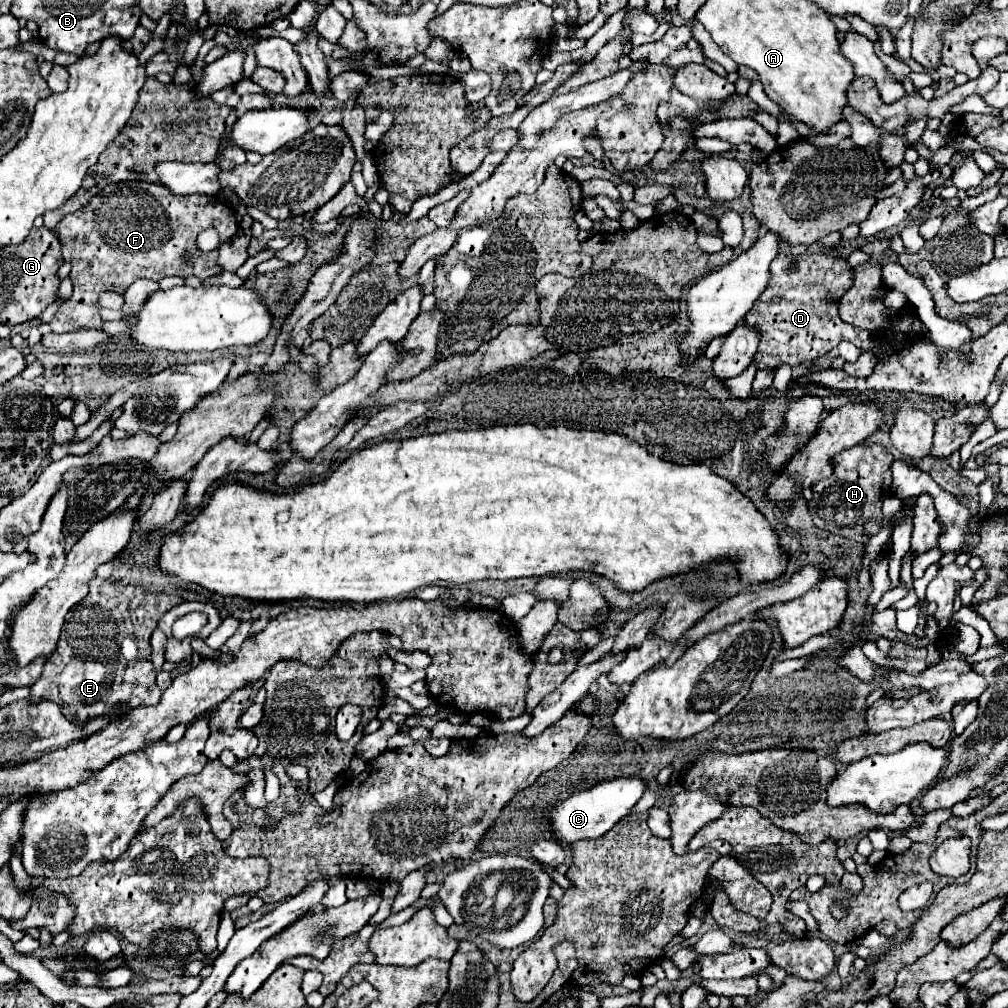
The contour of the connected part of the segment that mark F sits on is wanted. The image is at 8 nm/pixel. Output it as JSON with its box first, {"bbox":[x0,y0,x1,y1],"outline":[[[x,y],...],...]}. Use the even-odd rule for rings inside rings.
{"bbox":[49,182,239,334],"outline":[[[119,182],[119,184],[105,186],[97,196],[91,198],[91,202],[87,206],[65,216],[57,226],[61,246],[63,246],[63,258],[65,258],[65,262],[69,262],[73,266],[71,274],[69,274],[69,278],[73,280],[73,294],[49,322],[51,330],[59,332],[59,334],[77,332],[81,328],[101,330],[103,318],[99,316],[99,310],[93,308],[93,304],[97,304],[97,300],[99,300],[99,294],[107,292],[107,290],[125,294],[125,290],[137,278],[149,278],[149,280],[159,282],[165,276],[187,278],[193,274],[193,276],[205,280],[209,276],[219,274],[221,272],[221,266],[217,264],[219,250],[205,254],[205,252],[197,250],[197,246],[195,246],[197,234],[201,230],[213,228],[213,226],[219,230],[221,244],[231,240],[239,232],[235,210],[231,206],[227,206],[223,200],[219,200],[217,196],[177,196],[171,190],[167,190],[165,186],[149,184],[149,182]],[[185,252],[189,254],[189,262],[183,260]]]}

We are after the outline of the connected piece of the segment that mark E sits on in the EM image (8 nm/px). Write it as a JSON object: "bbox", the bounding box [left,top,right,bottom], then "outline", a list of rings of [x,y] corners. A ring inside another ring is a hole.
{"bbox":[29,578,183,722],"outline":[[[93,578],[89,594],[67,614],[55,652],[45,662],[41,678],[31,686],[29,702],[57,702],[71,722],[109,714],[113,706],[157,704],[161,690],[155,684],[149,640],[159,618],[179,602],[183,602],[181,594],[145,592],[141,586],[127,584],[123,588],[121,582]]]}

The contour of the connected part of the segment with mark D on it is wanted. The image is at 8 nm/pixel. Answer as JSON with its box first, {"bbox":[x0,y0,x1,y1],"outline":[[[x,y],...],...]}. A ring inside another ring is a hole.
{"bbox":[745,254,881,370],"outline":[[[779,254],[771,266],[769,286],[757,300],[761,308],[751,310],[745,316],[745,324],[753,326],[761,334],[759,350],[753,358],[753,364],[759,370],[775,370],[781,364],[807,364],[829,354],[843,340],[853,342],[863,350],[871,350],[875,344],[879,344],[881,336],[877,332],[861,330],[857,326],[845,324],[839,318],[839,300],[851,286],[853,268],[839,254]]]}

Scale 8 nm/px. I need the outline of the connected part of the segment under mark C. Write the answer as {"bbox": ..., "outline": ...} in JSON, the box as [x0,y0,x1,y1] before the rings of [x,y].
{"bbox":[549,776,647,844],"outline":[[[621,776],[613,780],[605,780],[595,784],[589,790],[573,792],[569,798],[553,804],[549,812],[551,834],[561,844],[573,844],[577,840],[595,840],[607,834],[617,822],[627,818],[633,812],[633,806],[643,796],[647,788],[647,780],[639,776]]]}

